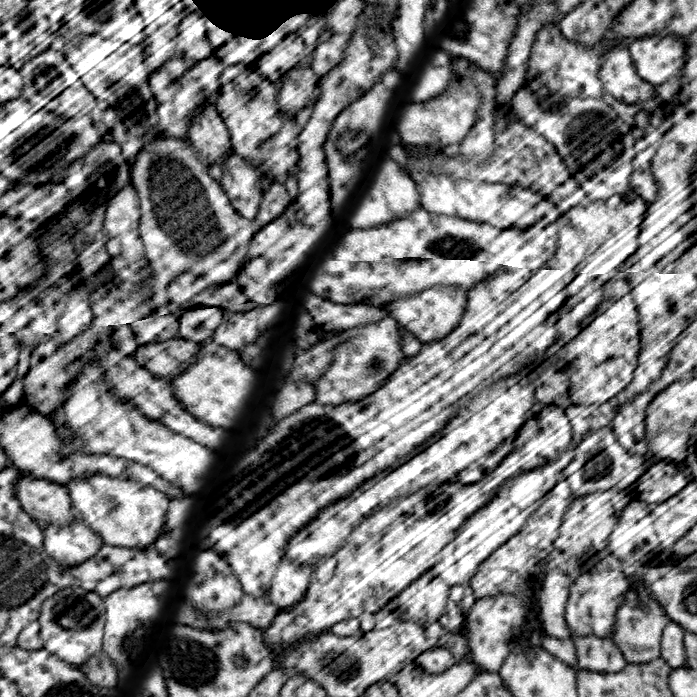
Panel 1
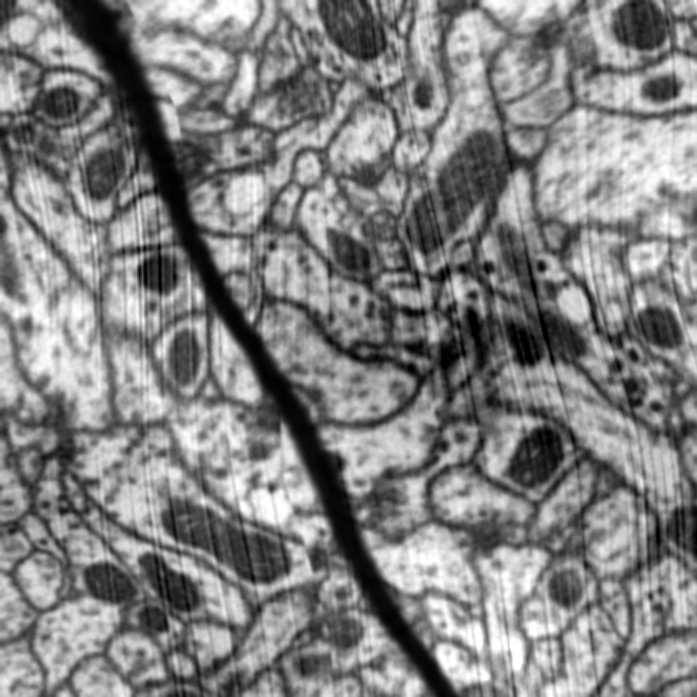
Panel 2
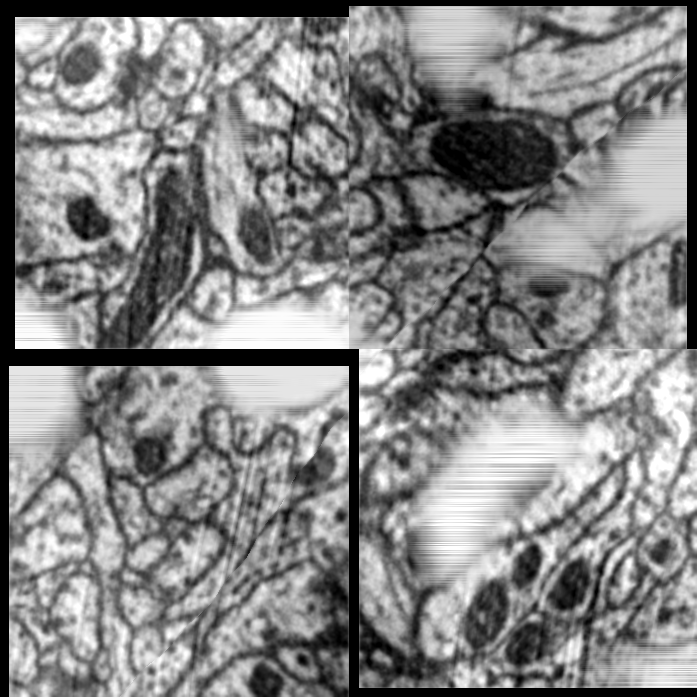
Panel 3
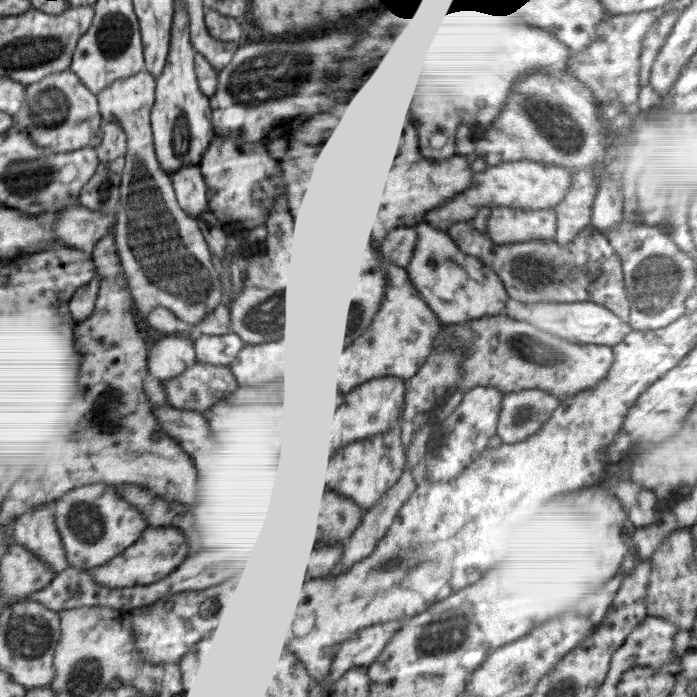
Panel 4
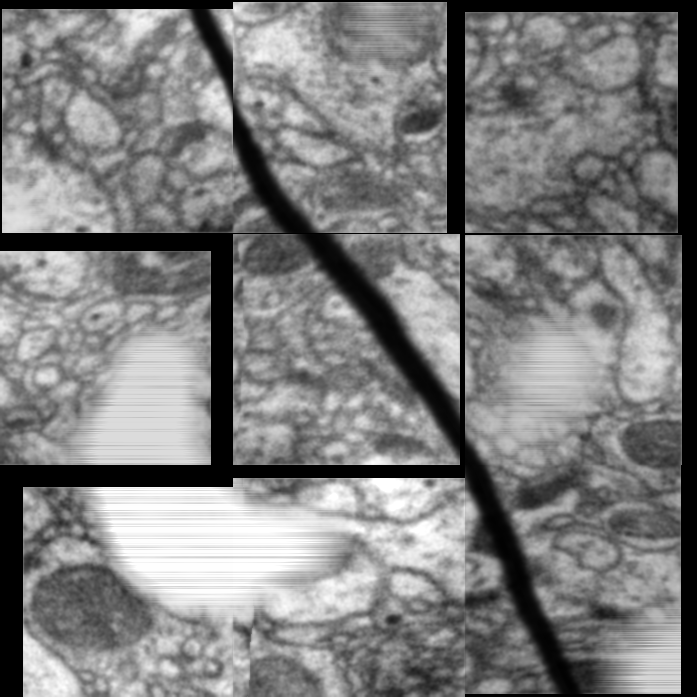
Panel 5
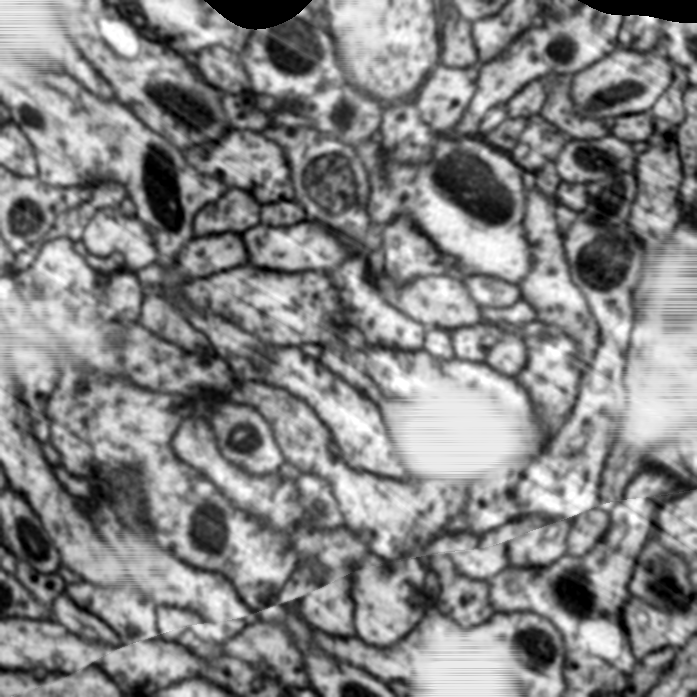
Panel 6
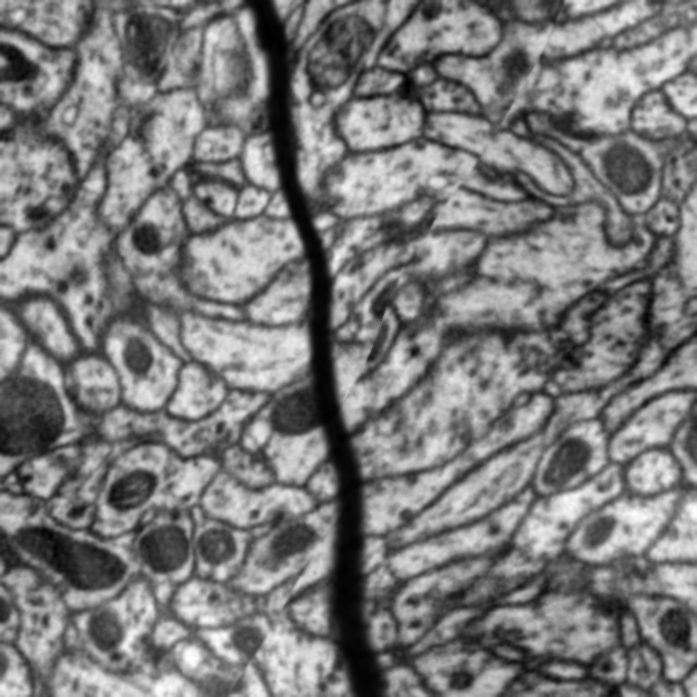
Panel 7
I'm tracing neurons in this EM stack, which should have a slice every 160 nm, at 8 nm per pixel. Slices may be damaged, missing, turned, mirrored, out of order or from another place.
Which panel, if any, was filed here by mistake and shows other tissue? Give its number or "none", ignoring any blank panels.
5

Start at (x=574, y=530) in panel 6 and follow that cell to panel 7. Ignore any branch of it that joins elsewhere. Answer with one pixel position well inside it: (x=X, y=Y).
(x=95, y=385)

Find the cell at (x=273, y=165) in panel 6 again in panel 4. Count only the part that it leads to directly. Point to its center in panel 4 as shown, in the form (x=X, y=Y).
(x=533, y=186)

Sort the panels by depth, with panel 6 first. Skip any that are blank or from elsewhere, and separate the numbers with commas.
6, 7, 1, 4, 2, 3

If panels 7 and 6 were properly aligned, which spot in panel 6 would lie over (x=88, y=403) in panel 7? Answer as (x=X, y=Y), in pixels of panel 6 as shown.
(x=608, y=557)

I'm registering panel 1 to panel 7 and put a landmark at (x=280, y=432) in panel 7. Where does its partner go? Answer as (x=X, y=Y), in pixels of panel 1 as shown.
(x=220, y=525)

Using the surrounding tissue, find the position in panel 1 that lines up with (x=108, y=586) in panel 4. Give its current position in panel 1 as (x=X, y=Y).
(x=145, y=561)

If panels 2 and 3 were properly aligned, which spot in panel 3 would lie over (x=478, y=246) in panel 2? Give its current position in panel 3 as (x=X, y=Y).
(x=198, y=242)

